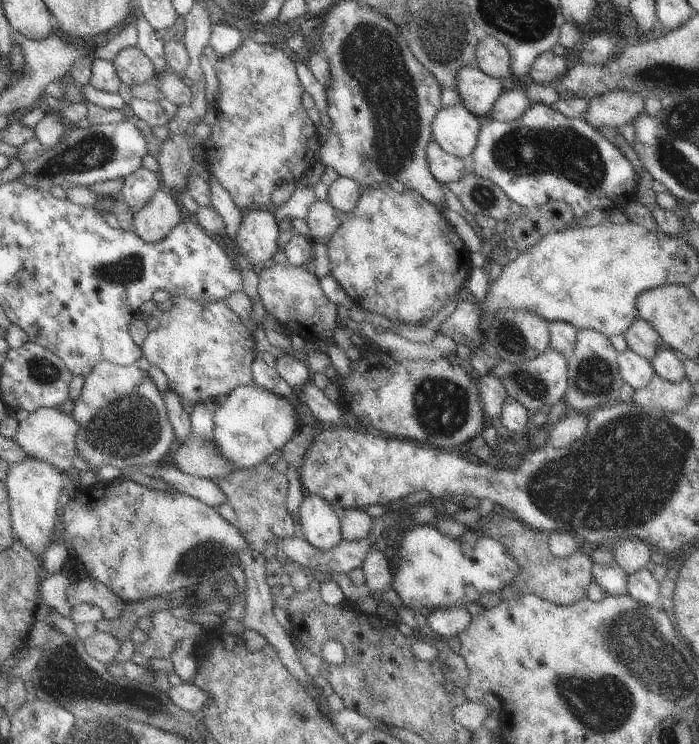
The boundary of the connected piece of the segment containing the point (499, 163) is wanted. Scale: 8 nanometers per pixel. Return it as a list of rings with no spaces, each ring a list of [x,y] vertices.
[[[530,105],[519,119],[507,123],[484,121],[471,157],[472,172],[491,180],[512,201],[530,211],[535,211],[550,201],[564,201],[571,206],[576,218],[584,218],[592,210],[600,208],[607,212],[615,208],[621,209],[636,198],[637,177],[624,152],[608,141],[598,128],[594,128],[584,117],[570,118],[548,105]]]

